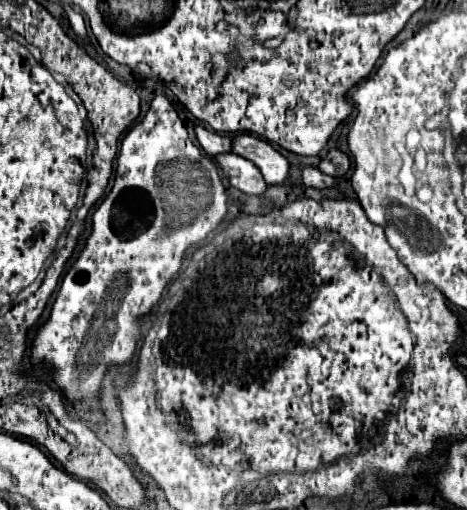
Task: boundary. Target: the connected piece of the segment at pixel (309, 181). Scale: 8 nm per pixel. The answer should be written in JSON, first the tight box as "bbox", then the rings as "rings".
{"bbox":[302,167,336,189],"rings":[[[304,167],[302,169],[302,181],[306,187],[316,187],[316,189],[326,189],[326,187],[336,183],[334,177],[320,173],[316,167]]]}

